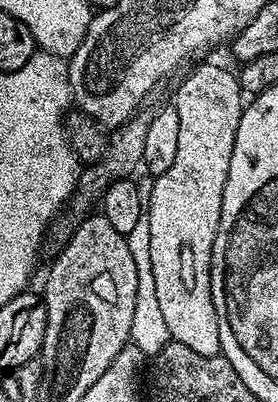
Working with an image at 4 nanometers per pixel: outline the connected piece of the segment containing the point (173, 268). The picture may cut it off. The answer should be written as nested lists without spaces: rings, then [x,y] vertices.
[[[208,62],[205,66],[196,66],[180,82],[176,90],[174,105],[178,112],[178,153],[174,156],[170,168],[166,172],[155,175],[152,191],[146,194],[146,213],[150,216],[150,268],[154,268],[154,289],[158,295],[158,305],[162,311],[162,317],[166,320],[168,337],[178,344],[186,344],[190,352],[198,352],[198,356],[214,356],[220,354],[220,341],[218,340],[218,312],[214,308],[214,296],[212,295],[212,249],[214,240],[218,236],[218,220],[222,216],[222,192],[226,188],[226,176],[230,172],[230,152],[234,152],[234,136],[238,136],[238,124],[240,113],[244,111],[246,102],[242,97],[240,80],[235,73],[232,74],[224,66],[215,66]]]

